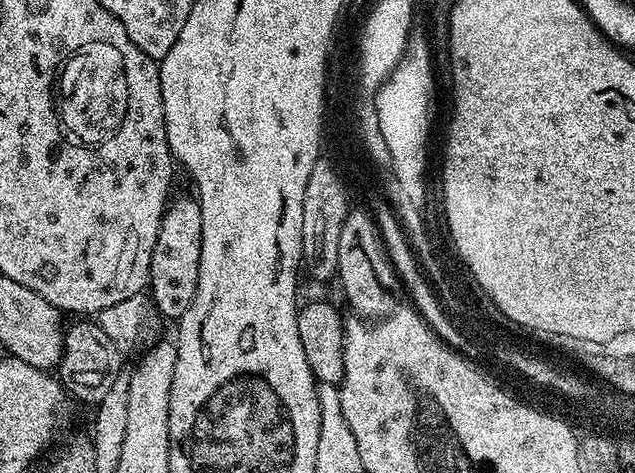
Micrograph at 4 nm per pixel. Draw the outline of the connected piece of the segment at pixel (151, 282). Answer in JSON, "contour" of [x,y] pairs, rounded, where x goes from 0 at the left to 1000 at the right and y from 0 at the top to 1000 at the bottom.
{"contour":[[[306,416],[277,421],[263,436],[261,450],[255,457],[246,518],[239,526],[233,592],[233,624],[243,630],[250,662],[269,679],[279,679],[290,662],[296,662],[296,645],[302,645],[302,628],[309,628],[309,603],[315,586],[315,526],[318,524],[318,431]]]}

